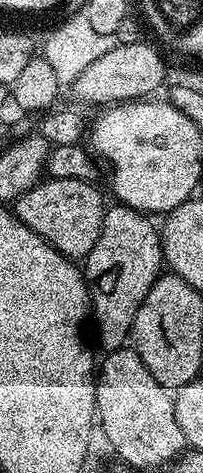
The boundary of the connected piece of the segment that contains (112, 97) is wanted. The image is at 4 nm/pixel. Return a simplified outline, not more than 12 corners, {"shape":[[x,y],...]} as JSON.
{"shape":[[115,45],[72,84],[78,102],[118,105],[162,84],[161,51]]}

